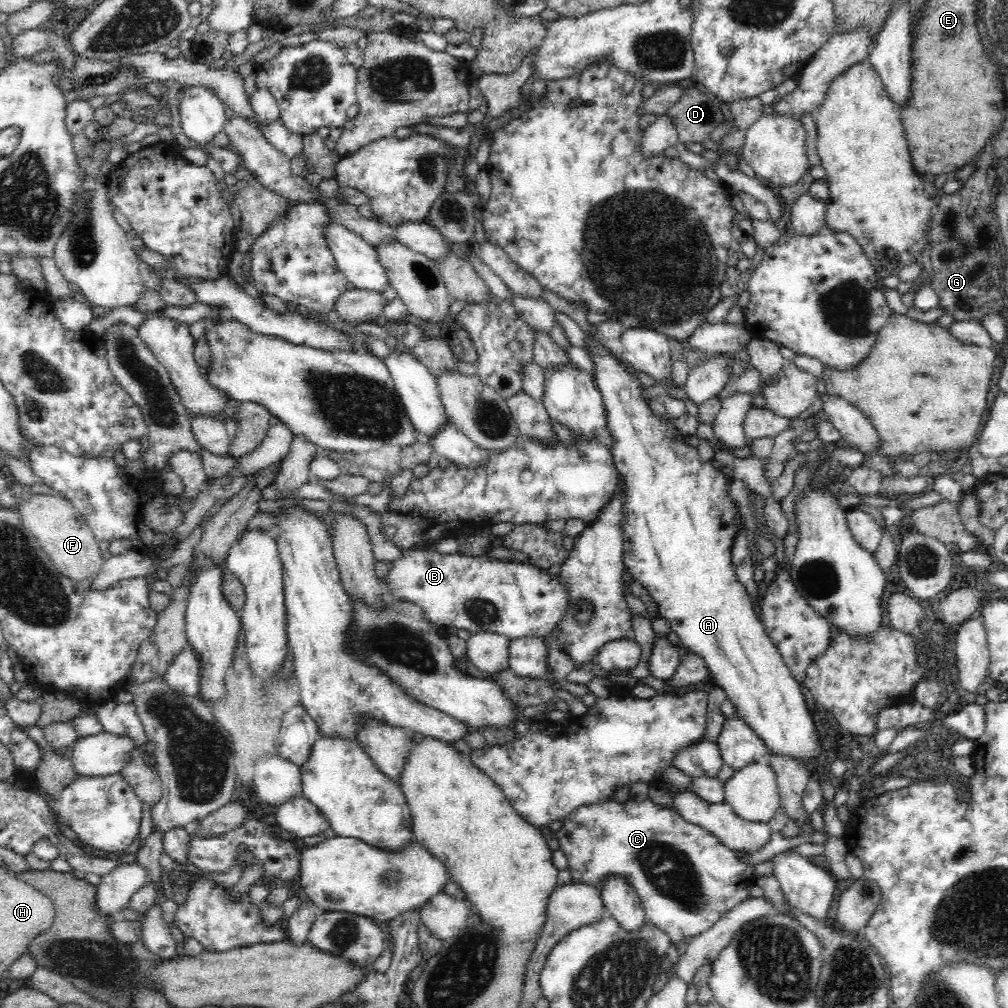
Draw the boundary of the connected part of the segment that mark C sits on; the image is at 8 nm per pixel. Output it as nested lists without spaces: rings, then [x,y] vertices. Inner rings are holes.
[[[650,799],[646,802],[628,800],[626,804],[618,804],[614,800],[603,800],[596,806],[582,805],[574,809],[564,820],[564,828],[557,832],[560,850],[568,858],[567,873],[571,872],[573,883],[588,884],[599,888],[606,876],[622,876],[627,884],[633,886],[641,901],[647,920],[668,935],[670,944],[702,934],[717,920],[732,910],[736,904],[749,898],[757,877],[752,878],[752,866],[769,862],[774,856],[785,853],[789,849],[803,843],[824,843],[825,836],[817,831],[806,833],[785,840],[778,832],[772,833],[770,842],[750,858],[738,858],[733,850],[722,844],[713,834],[701,826],[687,822],[675,809],[658,808]]]

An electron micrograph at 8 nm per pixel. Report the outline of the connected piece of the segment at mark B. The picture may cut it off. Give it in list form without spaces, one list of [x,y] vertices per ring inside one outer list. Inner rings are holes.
[[[406,552],[400,560],[394,562],[394,568],[390,570],[388,574],[388,590],[394,594],[394,598],[404,598],[409,600],[410,603],[414,603],[422,609],[424,617],[430,622],[436,624],[438,627],[442,626],[454,626],[454,628],[462,630],[470,630],[471,634],[477,632],[492,632],[500,634],[509,639],[519,639],[527,636],[531,637],[543,637],[551,631],[554,631],[562,620],[562,612],[565,612],[566,606],[568,606],[568,597],[566,597],[565,584],[556,577],[550,577],[547,569],[534,567],[530,563],[522,564],[508,564],[508,562],[500,562],[500,560],[492,560],[492,558],[486,558],[486,555],[481,555],[480,558],[474,558],[474,556],[460,556],[460,554],[438,554],[438,552]]]

